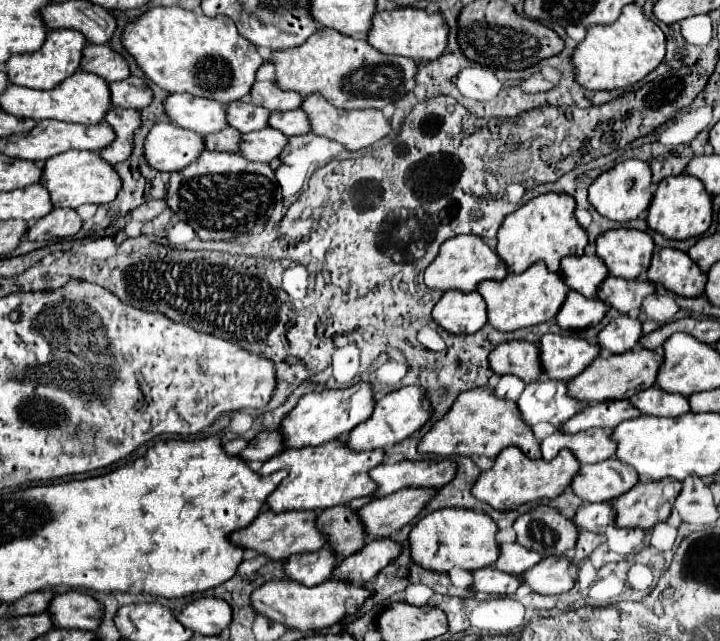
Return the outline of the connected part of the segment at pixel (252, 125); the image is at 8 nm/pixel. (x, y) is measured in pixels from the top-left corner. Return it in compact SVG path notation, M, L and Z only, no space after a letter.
M231 102L227 104L227 122L239 132L255 132L267 128L269 110L253 106L251 102Z

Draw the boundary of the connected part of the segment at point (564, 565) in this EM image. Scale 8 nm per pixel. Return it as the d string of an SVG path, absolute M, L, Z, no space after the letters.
M573 552L543 558L535 568L531 568L529 572L523 574L523 582L529 584L533 588L533 592L537 592L537 594L563 594L563 592L569 592L575 586L575 578L569 572L571 560L573 560Z

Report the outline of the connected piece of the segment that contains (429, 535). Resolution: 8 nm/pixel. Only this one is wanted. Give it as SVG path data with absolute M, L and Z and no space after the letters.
M443 508L427 514L419 520L419 524L411 530L411 558L415 564L435 570L449 572L459 566L465 570L479 570L493 566L499 556L499 544L495 540L497 524L487 514L479 514L467 508Z

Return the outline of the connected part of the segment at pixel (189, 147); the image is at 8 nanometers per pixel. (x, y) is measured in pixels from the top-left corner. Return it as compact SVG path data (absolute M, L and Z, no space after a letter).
M157 122L145 138L145 160L153 170L175 172L195 162L205 150L203 138L171 122Z

